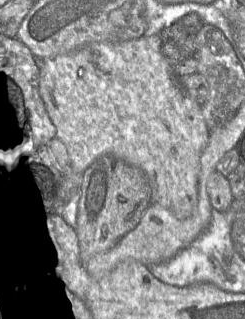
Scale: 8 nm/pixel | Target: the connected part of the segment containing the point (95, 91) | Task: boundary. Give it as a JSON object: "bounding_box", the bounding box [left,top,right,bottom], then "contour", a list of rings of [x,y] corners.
{"bounding_box":[37,34,209,219],"contour":[[[154,34],[120,43],[93,43],[71,54],[40,60],[38,61],[37,87],[46,114],[55,127],[55,138],[59,139],[66,147],[73,172],[83,174],[99,156],[112,155],[138,167],[145,173],[151,187],[151,203],[161,205],[177,219],[186,219],[191,216],[197,204],[200,160],[208,143],[209,129],[202,115],[201,106],[181,84],[180,77],[176,75],[174,67],[170,65],[162,54],[161,47],[160,35]]]}

